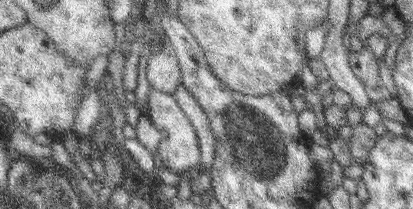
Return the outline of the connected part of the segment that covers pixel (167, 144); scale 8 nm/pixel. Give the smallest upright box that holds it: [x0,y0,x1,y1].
[147,86,200,174]

